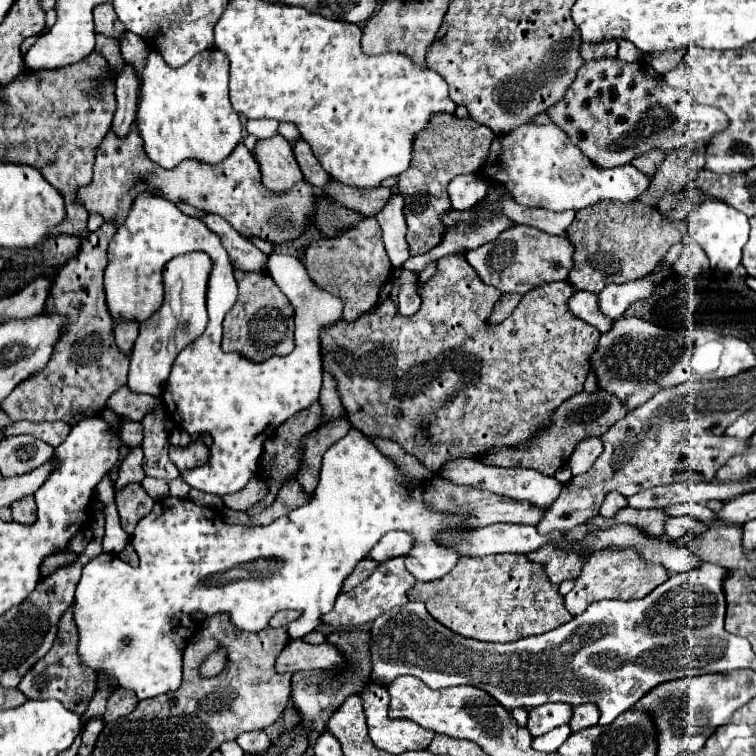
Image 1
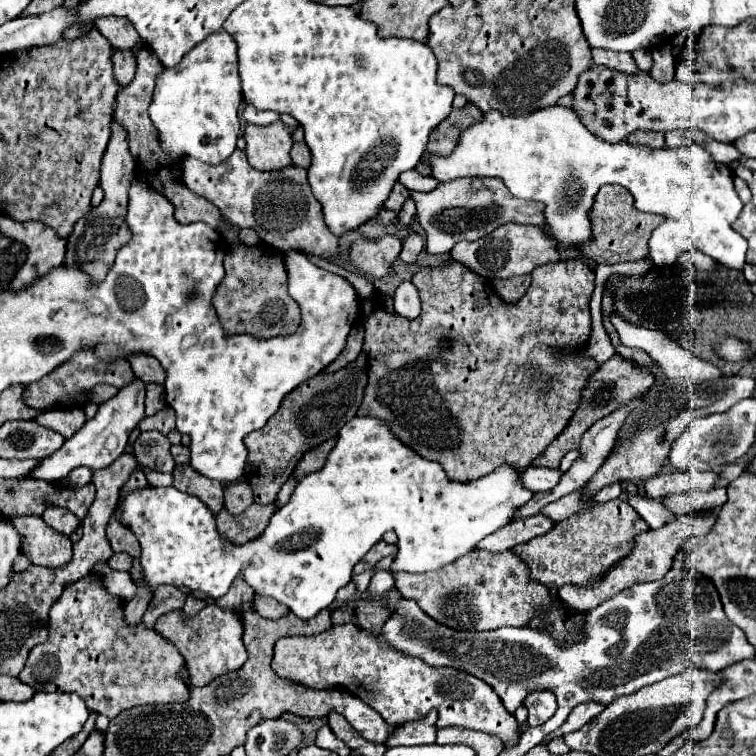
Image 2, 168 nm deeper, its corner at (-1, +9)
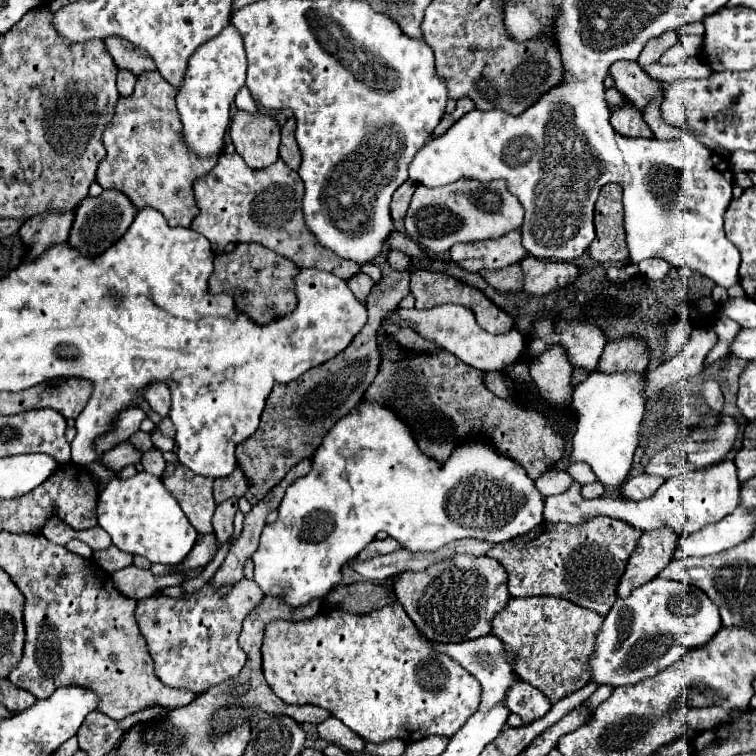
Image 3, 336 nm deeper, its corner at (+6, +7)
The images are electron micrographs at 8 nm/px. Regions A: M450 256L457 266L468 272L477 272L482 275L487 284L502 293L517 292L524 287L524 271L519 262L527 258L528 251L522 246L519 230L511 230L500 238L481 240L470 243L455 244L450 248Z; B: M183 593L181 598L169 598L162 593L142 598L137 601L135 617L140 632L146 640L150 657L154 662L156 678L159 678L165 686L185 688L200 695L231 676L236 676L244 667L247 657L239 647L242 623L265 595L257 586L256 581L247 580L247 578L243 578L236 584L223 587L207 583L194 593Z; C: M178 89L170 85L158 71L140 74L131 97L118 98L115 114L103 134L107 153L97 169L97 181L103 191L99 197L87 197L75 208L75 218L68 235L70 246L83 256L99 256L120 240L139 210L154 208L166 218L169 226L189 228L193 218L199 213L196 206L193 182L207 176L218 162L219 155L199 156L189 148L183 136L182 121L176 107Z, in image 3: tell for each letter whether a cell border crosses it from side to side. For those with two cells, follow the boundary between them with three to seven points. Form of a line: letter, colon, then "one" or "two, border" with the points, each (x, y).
A: two, border (518, 263), (511, 263), (499, 269), (483, 269), (478, 272)
B: one
C: two, border (103, 191), (105, 189), (117, 189), (138, 210)

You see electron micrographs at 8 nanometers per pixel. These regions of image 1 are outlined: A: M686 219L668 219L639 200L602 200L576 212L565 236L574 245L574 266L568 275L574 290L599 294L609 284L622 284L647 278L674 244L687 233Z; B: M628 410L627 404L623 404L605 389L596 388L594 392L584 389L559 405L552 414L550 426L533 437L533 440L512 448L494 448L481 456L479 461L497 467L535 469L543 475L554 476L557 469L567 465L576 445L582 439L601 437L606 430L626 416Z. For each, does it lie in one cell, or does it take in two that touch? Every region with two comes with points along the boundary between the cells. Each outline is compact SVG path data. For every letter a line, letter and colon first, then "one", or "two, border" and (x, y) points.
A: one
B: one

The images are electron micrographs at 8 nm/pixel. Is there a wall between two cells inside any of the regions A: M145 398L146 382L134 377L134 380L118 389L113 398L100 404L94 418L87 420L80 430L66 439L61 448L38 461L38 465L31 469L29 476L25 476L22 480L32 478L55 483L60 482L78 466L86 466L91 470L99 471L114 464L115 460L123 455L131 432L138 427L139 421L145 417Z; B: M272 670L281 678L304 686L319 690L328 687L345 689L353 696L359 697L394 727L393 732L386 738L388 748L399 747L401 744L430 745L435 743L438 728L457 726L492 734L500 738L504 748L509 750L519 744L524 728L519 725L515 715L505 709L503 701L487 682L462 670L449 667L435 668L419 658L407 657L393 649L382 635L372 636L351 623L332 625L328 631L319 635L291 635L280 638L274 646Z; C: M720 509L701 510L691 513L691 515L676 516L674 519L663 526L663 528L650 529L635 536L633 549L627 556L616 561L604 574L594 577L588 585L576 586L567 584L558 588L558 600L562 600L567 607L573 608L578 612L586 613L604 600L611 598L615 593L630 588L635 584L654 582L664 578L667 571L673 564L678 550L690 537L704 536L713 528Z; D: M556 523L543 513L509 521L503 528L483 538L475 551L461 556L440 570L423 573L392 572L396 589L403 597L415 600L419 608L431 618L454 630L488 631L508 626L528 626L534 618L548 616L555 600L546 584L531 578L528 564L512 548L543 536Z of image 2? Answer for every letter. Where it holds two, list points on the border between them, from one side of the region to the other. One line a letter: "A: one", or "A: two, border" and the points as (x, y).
A: one
B: two, border (394, 727), (405, 721), (419, 719), (433, 710), (437, 716), (435, 720), (437, 728)
C: one
D: two, border (476, 549), (484, 548), (490, 551), (511, 549)

